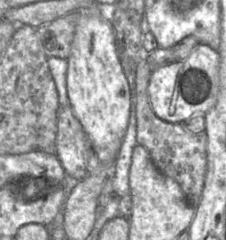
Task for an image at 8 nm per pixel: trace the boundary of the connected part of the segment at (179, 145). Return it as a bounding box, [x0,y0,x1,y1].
[135,59,207,208]

